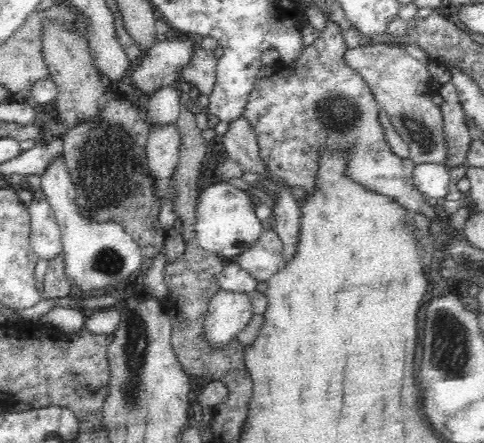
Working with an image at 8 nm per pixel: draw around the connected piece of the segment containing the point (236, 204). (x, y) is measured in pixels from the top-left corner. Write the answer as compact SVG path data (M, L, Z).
M218 180L212 186L208 186L208 188L199 194L195 208L194 234L198 244L206 252L212 252L225 261L234 261L258 240L259 234L262 232L262 221L258 219L254 210L254 203L252 203L246 191L240 190L240 188L236 188L236 186L232 186L232 184L221 180Z

